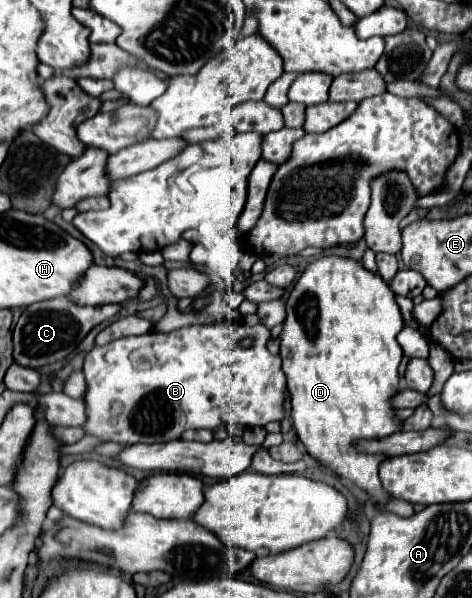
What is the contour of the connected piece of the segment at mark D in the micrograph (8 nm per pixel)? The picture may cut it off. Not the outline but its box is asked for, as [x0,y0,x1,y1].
[280,255,404,503]

